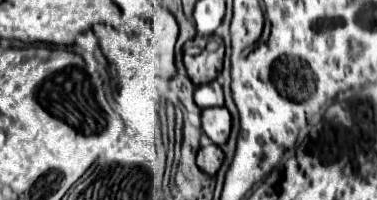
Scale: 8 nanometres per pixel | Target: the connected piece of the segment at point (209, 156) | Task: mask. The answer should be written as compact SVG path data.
M211 144L211 146L199 150L199 154L197 154L197 166L203 172L207 172L209 176L215 176L217 170L221 168L221 164L223 164L223 158L225 158L223 150L219 146Z

